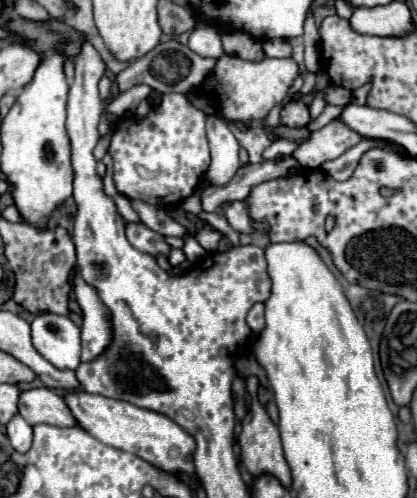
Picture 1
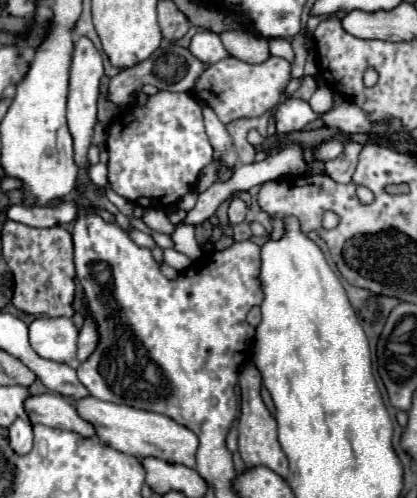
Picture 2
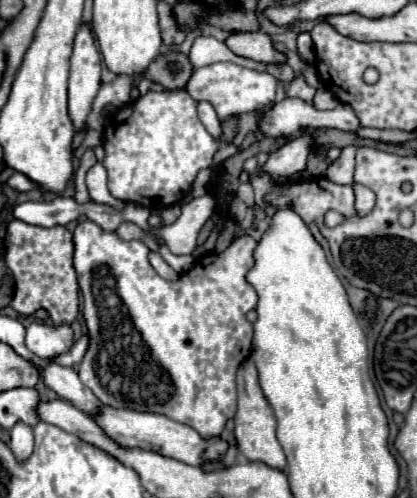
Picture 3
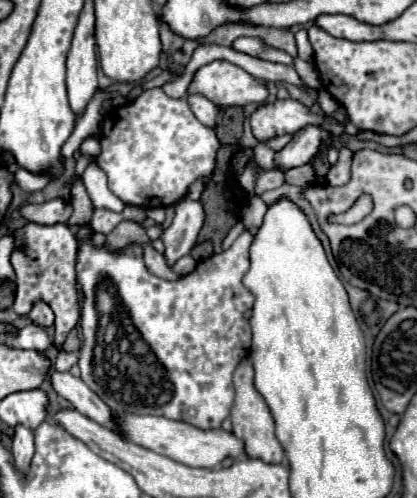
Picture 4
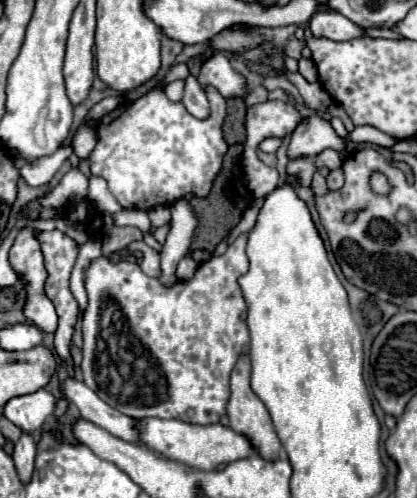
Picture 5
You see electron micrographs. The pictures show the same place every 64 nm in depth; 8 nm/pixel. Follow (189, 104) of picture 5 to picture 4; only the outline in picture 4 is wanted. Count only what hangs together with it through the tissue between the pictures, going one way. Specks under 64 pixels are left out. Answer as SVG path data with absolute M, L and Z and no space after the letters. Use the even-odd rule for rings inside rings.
M192 94L192 96L188 96L188 102L190 102L190 108L192 108L194 116L204 126L210 126L210 128L218 126L218 110L216 110L216 106L208 98L204 98L200 94Z

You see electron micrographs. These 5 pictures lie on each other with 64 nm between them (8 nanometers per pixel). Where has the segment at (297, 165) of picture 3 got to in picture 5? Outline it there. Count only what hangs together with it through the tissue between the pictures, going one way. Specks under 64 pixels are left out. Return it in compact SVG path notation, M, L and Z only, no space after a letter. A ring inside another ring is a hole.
M312 116L294 130L286 154L288 160L296 160L304 156L316 156L326 148L340 152L346 148L346 140L332 130L330 122L322 120L320 116Z

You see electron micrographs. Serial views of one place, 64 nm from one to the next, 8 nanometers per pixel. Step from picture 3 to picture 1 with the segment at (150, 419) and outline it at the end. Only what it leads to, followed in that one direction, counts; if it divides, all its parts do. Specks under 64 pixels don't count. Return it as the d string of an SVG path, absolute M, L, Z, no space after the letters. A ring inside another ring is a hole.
M80 390L68 392L64 396L64 402L70 408L78 426L84 428L94 438L98 438L102 444L136 454L142 460L158 466L164 472L186 474L198 482L198 476L194 472L194 462L190 462L196 442L184 428L180 428L168 416L154 412L154 410L138 408L138 406L128 404L124 400L112 400L112 398L106 398L100 394L90 394L84 390L82 392Z

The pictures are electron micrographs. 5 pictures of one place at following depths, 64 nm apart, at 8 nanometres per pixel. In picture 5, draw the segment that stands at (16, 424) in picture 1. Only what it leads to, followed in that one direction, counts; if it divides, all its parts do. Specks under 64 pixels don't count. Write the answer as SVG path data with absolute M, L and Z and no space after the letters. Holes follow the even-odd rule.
M22 430L20 440L14 444L14 452L12 452L18 476L22 482L30 482L32 478L32 470L34 470L34 458L36 458L36 442L32 438L30 432Z

